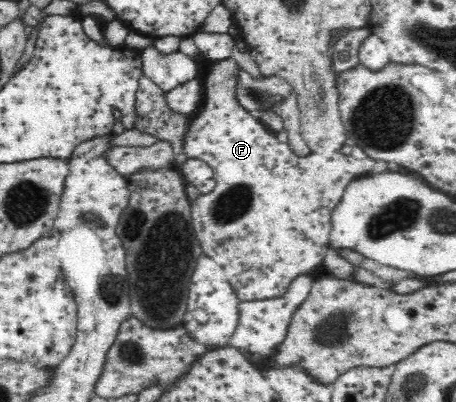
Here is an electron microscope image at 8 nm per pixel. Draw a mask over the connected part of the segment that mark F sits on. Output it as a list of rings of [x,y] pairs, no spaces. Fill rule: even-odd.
[[[225,58],[210,66],[206,81],[195,77],[166,92],[165,99],[173,111],[189,116],[197,110],[205,84],[205,106],[189,124],[188,133],[182,140],[183,154],[188,159],[204,160],[213,169],[216,183],[211,192],[190,201],[191,226],[204,255],[222,268],[235,296],[240,302],[249,302],[281,297],[292,280],[303,274],[311,274],[313,268],[321,266],[328,249],[331,211],[351,180],[364,173],[405,168],[369,156],[357,159],[338,151],[325,156],[311,152],[308,155],[295,154],[288,142],[280,142],[254,112],[239,103],[237,86],[241,72],[241,66],[233,58]]]

